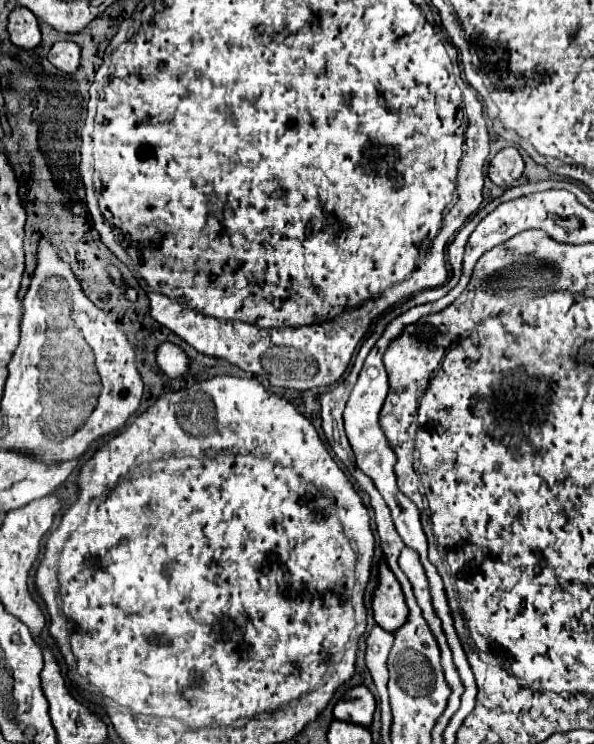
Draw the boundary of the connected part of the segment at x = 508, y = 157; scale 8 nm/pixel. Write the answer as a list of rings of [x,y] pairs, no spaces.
[[[506,147],[490,161],[488,177],[498,187],[510,187],[516,179],[520,179],[524,171],[524,161],[516,147]]]

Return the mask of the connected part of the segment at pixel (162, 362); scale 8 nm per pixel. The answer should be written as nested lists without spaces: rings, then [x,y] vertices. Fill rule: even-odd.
[[[168,341],[158,347],[156,359],[158,359],[160,369],[168,377],[182,377],[182,375],[188,373],[188,357],[186,357],[186,353],[182,349],[178,349],[176,345],[168,343]]]

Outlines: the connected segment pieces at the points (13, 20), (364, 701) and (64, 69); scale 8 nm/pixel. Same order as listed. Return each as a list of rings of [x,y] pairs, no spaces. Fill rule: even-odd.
[[[16,7],[10,13],[8,23],[8,35],[10,41],[20,49],[36,49],[40,45],[40,29],[36,17],[26,7]]]
[[[354,687],[352,691],[348,691],[344,695],[344,699],[340,699],[334,707],[334,717],[346,723],[356,723],[362,727],[370,727],[372,725],[372,717],[374,717],[374,709],[376,709],[376,701],[374,695],[364,687]]]
[[[58,41],[48,53],[48,61],[64,75],[74,75],[80,65],[80,47],[72,41]]]

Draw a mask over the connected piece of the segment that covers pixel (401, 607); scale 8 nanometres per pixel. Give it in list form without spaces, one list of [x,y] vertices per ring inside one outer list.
[[[384,561],[380,563],[380,583],[372,599],[372,609],[376,623],[380,623],[380,627],[388,633],[398,631],[408,617],[408,607],[400,583]]]

